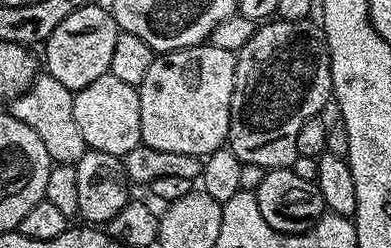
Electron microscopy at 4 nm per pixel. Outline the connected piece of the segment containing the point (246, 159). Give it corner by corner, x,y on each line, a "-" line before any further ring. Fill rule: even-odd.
269,20
258,25
251,40
236,53
235,84
231,96
231,120
229,121
228,149
242,164
259,164
266,170
283,170
292,167
298,158
295,140
299,128
307,120
318,117
333,97
331,84
331,60
325,43
325,33
316,21
283,22

